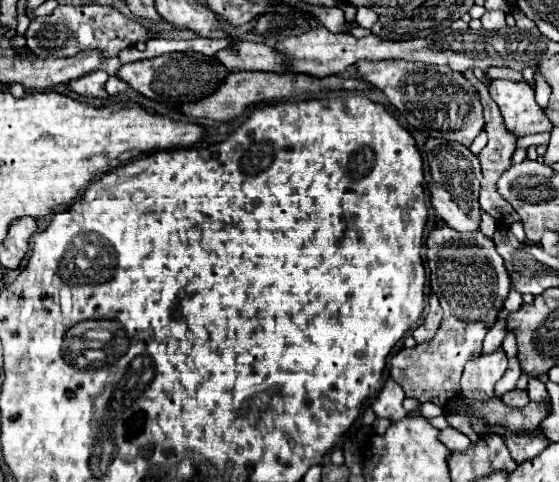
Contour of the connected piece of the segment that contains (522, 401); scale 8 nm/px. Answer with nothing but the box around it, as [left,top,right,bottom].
[501,390,529,408]

